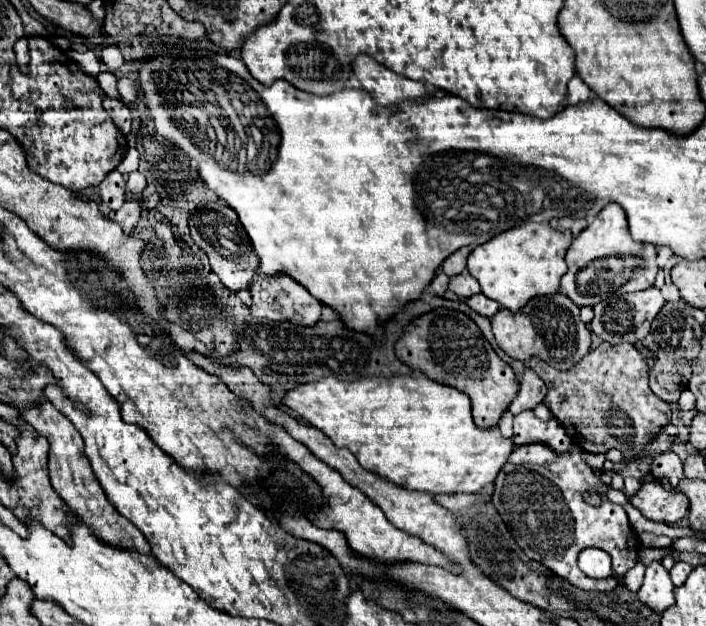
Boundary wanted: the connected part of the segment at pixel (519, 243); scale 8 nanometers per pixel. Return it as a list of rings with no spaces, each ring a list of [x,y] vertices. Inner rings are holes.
[[[524,224],[502,232],[488,240],[486,244],[472,250],[468,256],[468,272],[480,282],[482,294],[496,300],[510,312],[522,310],[528,300],[536,296],[556,294],[560,290],[560,278],[566,274],[568,266],[564,254],[572,242],[572,232],[558,232],[548,224]]]

